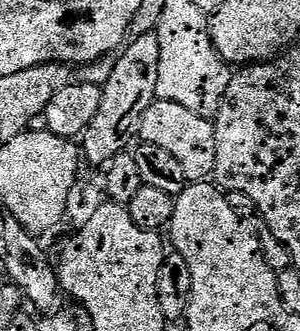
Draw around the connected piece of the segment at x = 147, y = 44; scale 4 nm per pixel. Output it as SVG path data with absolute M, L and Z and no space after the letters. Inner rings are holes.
M157 31L144 33L143 36L130 40L126 53L113 61L111 76L106 80L102 89L102 105L100 114L84 133L84 156L94 164L105 165L121 156L131 147L130 139L135 139L139 131L142 116L152 106L156 99L156 82L160 70L160 46L162 45Z

